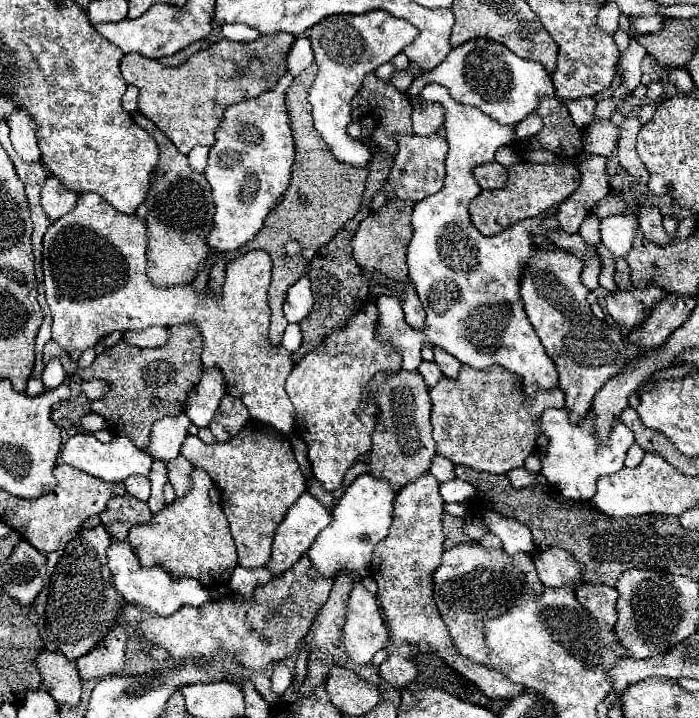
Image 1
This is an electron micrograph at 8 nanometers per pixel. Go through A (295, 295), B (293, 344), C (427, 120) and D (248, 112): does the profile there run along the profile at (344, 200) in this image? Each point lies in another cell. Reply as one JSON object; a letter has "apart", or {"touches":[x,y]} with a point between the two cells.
{"A":{"touches":[285,295]},"B":{"touches":[283,334]},"C":"apart","D":{"touches":[291,165]}}

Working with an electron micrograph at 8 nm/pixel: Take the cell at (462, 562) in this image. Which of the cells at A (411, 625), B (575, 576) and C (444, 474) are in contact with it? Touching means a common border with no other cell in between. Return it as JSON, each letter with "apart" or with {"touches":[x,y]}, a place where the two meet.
{"A":{"touches":[445,622]},"B":{"touches":[537,572]},"C":"apart"}

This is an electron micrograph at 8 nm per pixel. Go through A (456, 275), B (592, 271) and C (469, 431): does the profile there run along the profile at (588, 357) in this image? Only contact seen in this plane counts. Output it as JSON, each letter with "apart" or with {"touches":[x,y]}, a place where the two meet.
{"A":{"touches":[531,323]},"B":{"touches":[581,279]},"C":{"touches":[564,394]}}

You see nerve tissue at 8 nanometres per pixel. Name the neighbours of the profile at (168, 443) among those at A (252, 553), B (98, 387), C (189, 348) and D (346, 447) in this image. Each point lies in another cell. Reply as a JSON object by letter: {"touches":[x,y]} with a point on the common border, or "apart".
{"A":{"touches":[181,444]},"B":"apart","C":{"touches":[156,420]},"D":"apart"}

